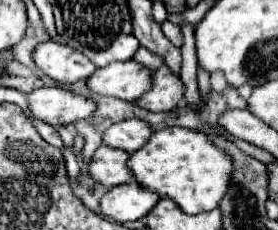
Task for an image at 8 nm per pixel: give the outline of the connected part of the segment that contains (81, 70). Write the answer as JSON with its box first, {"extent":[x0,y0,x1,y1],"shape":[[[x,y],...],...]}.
{"extent":[32,41,96,85],"shape":[[[56,41],[40,43],[34,49],[32,59],[42,73],[60,85],[72,85],[80,79],[86,79],[96,69],[96,65],[92,65],[84,53],[78,53],[76,49]]]}

